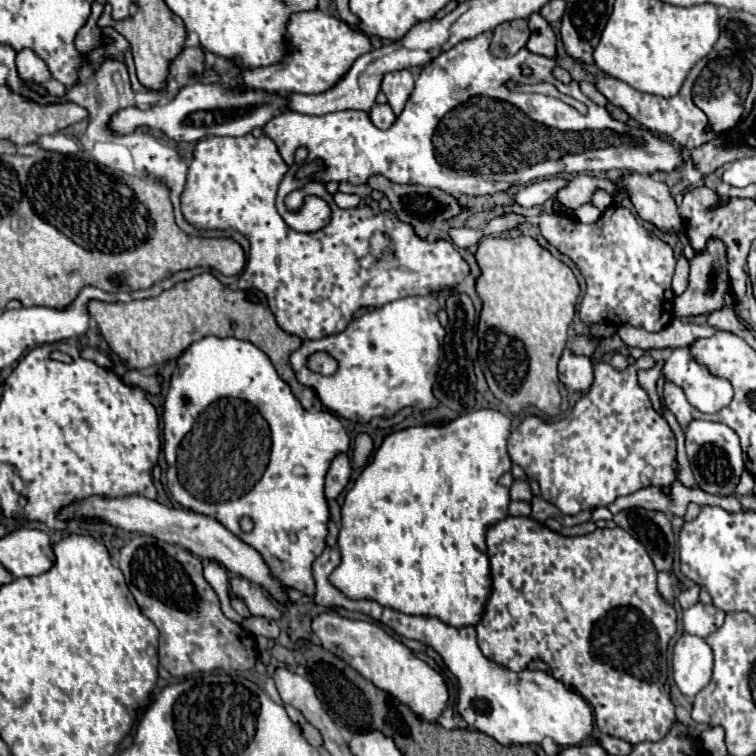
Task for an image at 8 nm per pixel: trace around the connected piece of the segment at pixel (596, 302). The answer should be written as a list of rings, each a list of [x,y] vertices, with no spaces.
[[[611,204],[593,224],[581,224],[571,214],[557,212],[541,212],[531,222],[539,226],[551,246],[575,262],[585,278],[587,290],[579,306],[579,316],[585,324],[609,322],[619,326],[625,322],[659,332],[673,320],[673,250],[647,232],[627,208]]]

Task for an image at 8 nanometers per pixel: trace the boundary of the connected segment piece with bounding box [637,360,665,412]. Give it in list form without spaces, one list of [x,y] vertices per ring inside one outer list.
[[[655,360],[655,366],[649,368],[649,370],[637,370],[637,376],[639,376],[639,386],[649,394],[651,398],[651,404],[657,412],[661,412],[661,400],[659,400],[659,394],[655,390],[655,384],[661,376],[661,370],[663,370],[663,360]]]

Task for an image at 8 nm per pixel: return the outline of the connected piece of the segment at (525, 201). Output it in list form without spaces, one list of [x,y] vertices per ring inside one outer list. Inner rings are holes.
[[[555,178],[555,180],[541,180],[541,182],[533,182],[525,188],[519,188],[511,198],[513,202],[517,202],[519,206],[537,206],[543,204],[547,198],[555,196],[567,182],[563,178]]]

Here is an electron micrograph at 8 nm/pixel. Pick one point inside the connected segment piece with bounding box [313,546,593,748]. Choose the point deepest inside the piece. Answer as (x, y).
(524, 708)

